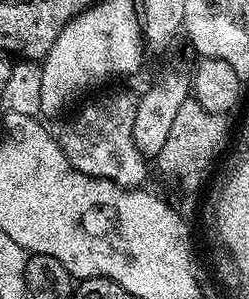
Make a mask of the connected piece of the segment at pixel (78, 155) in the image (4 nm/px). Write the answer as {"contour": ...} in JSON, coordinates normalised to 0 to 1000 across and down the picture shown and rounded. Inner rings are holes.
{"contour":[[[446,311],[434,324],[414,324],[402,338],[382,338],[369,351],[337,348],[317,381],[257,425],[233,435],[229,468],[237,488],[261,505],[277,545],[293,559],[361,592],[402,592],[426,605],[454,605],[498,632],[538,632],[570,622],[590,592],[594,528],[574,522],[550,478],[534,465],[534,411],[550,398],[550,324],[526,311]]]}

